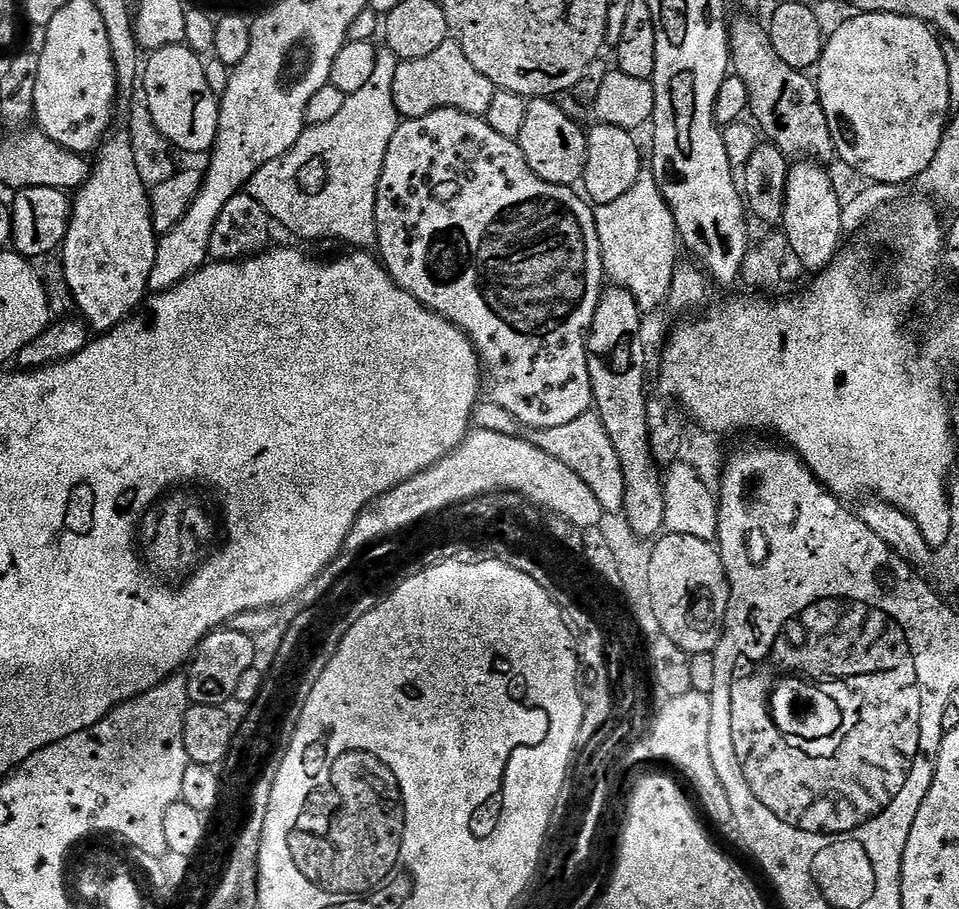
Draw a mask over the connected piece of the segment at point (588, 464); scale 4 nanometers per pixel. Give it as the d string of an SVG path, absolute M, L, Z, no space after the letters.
M480 400L477 401L472 412L472 420L478 430L490 430L492 433L506 434L507 436L523 435L525 439L531 439L532 444L551 453L564 465L570 466L583 481L586 481L606 512L618 514L623 511L625 476L622 474L621 460L618 458L617 451L614 450L613 440L598 412L589 410L586 414L579 415L572 422L562 424L562 426L535 431L533 428L524 428L518 418L510 413L510 410L505 410L492 401Z

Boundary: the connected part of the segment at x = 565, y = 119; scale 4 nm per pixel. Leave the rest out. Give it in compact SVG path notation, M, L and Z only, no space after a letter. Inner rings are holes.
M535 97L527 103L526 122L523 123L518 143L527 164L543 181L571 187L583 179L588 161L587 133L556 103L558 102L547 97Z

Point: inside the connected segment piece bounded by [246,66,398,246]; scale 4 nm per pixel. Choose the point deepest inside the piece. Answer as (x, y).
(325, 187)

